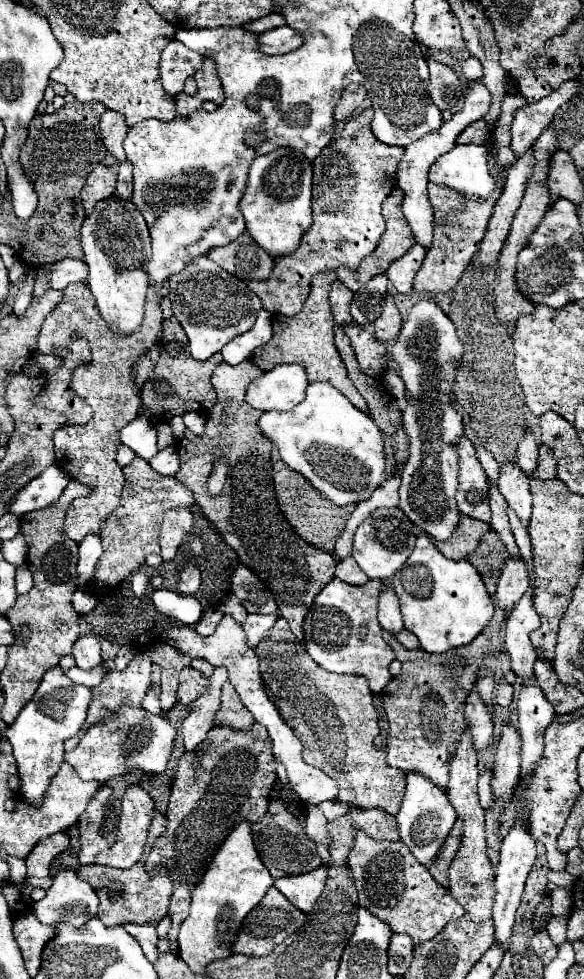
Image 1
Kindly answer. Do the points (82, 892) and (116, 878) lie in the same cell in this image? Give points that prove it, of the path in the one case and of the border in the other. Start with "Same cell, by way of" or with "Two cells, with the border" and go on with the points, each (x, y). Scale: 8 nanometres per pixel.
Two cells, with the border (76, 871), (78, 877), (82, 879), (82, 881), (88, 883), (88, 885), (91, 885), (92, 889), (94, 889), (96, 895), (99, 897), (97, 917)

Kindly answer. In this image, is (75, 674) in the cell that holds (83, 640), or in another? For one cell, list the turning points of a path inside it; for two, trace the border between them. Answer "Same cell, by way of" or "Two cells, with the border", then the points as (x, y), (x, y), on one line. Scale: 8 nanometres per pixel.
Two cells, with the border (77, 666), (80, 669), (91, 671), (95, 670), (95, 668), (97, 668), (97, 666), (101, 662), (103, 662)

